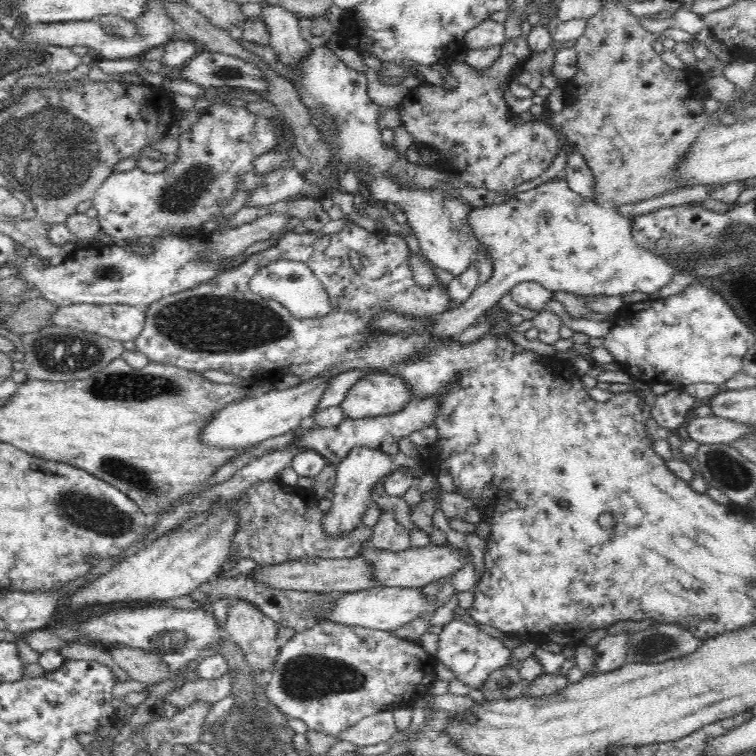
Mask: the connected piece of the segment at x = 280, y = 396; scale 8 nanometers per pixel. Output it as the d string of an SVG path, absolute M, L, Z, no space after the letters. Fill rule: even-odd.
M320 375L314 377L308 382L299 383L293 387L286 387L286 390L272 389L266 394L257 394L256 396L249 397L245 400L227 405L226 408L220 410L218 413L214 412L214 415L207 420L202 428L201 439L204 443L212 445L212 447L224 447L224 448L242 448L250 447L268 440L272 436L280 436L290 431L300 431L300 422L307 416L315 414L320 400L328 388L332 380L332 375Z

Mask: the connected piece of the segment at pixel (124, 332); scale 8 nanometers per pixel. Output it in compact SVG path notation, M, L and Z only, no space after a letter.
M76 304L65 305L59 308L54 314L50 315L52 326L59 328L72 328L80 332L92 332L106 336L111 340L126 342L135 340L144 329L146 314L138 310L136 306L128 304Z

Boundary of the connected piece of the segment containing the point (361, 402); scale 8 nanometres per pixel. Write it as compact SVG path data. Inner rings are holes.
M384 372L368 374L350 389L340 406L353 419L401 412L415 396L400 375Z

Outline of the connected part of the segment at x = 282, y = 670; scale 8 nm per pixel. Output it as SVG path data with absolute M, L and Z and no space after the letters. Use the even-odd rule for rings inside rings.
M324 620L296 633L281 647L270 672L271 679L264 689L270 702L288 717L302 719L308 729L338 736L364 717L390 711L390 708L405 708L420 699L437 679L437 659L438 656L424 651L418 641L394 635L392 631L346 626Z

